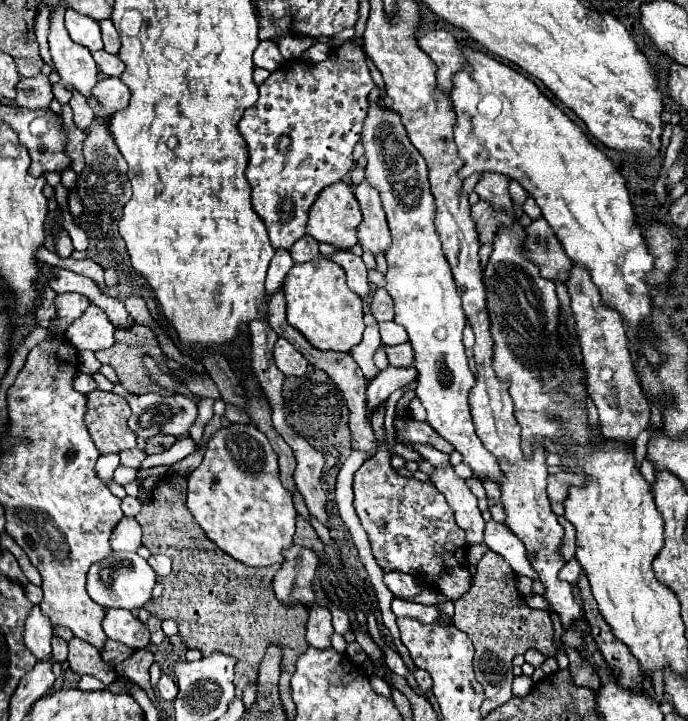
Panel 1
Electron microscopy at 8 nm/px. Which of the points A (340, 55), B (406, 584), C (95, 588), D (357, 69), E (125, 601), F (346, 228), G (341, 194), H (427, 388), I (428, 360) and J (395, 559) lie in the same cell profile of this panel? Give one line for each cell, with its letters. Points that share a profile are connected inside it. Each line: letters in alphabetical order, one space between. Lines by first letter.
A D
B
C E
F G
H I
J

